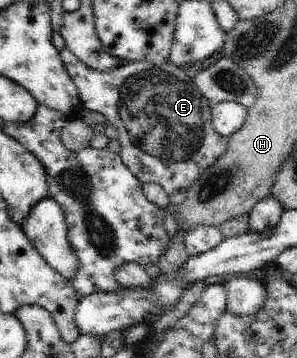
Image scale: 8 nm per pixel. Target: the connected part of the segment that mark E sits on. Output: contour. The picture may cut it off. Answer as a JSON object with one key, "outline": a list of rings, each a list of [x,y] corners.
{"outline":[[[66,47],[60,51],[60,58],[78,87],[78,92],[85,108],[97,111],[118,129],[121,145],[119,155],[129,169],[129,163],[142,163],[143,181],[159,183],[169,196],[170,203],[178,206],[186,197],[195,180],[209,169],[227,149],[230,139],[219,135],[211,121],[211,107],[195,82],[188,66],[173,66],[165,63],[156,66],[153,62],[124,62],[113,70],[100,72],[85,65]]]}

